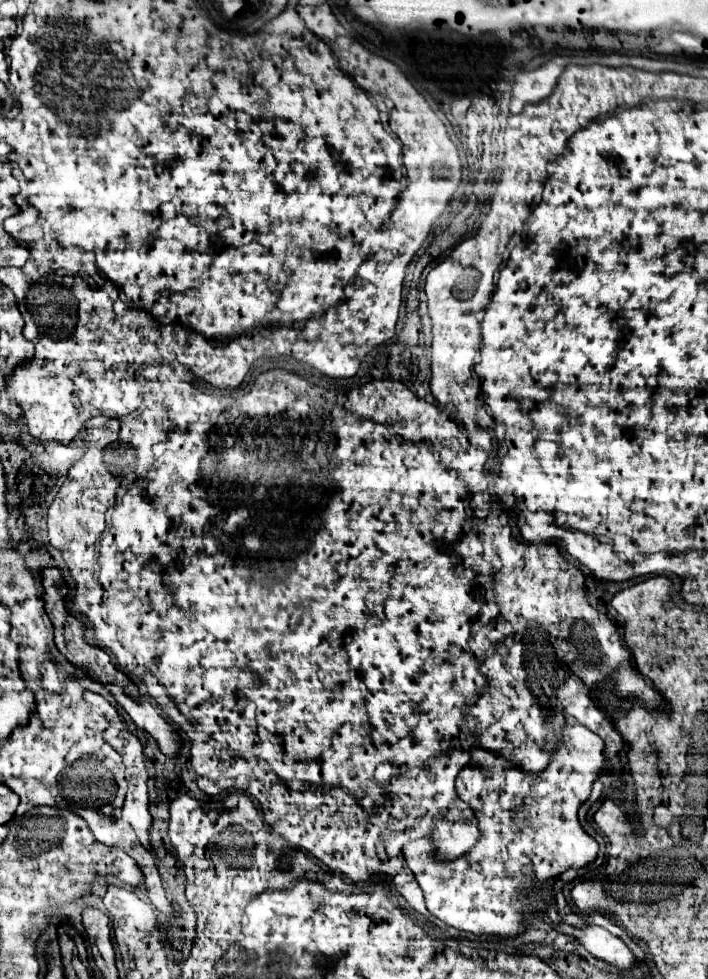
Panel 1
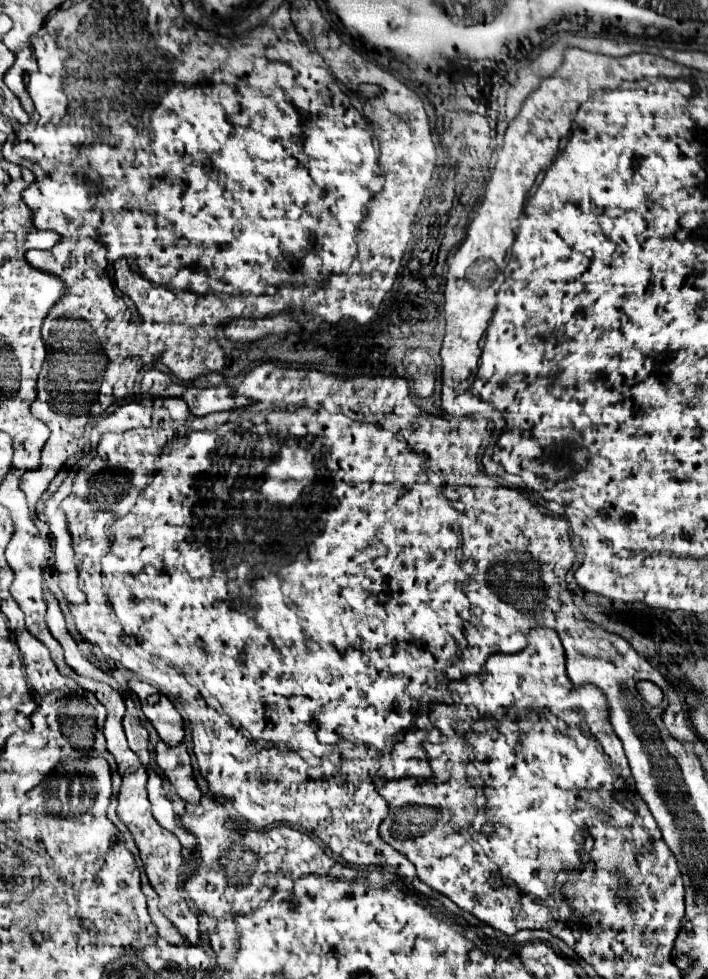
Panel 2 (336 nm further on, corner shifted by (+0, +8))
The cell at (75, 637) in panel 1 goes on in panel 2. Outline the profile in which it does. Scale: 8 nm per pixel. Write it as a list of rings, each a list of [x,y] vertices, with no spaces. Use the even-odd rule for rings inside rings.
[[[130,680],[130,688],[138,694],[142,702],[142,712],[158,730],[162,742],[168,746],[180,744],[184,740],[184,720],[174,704],[168,700],[168,696],[140,680]]]

